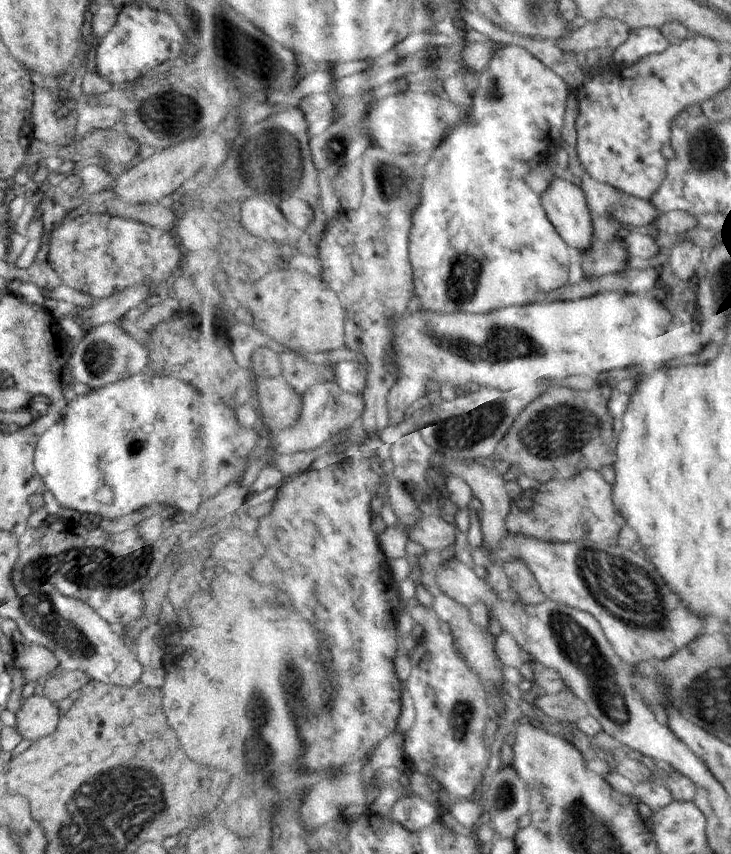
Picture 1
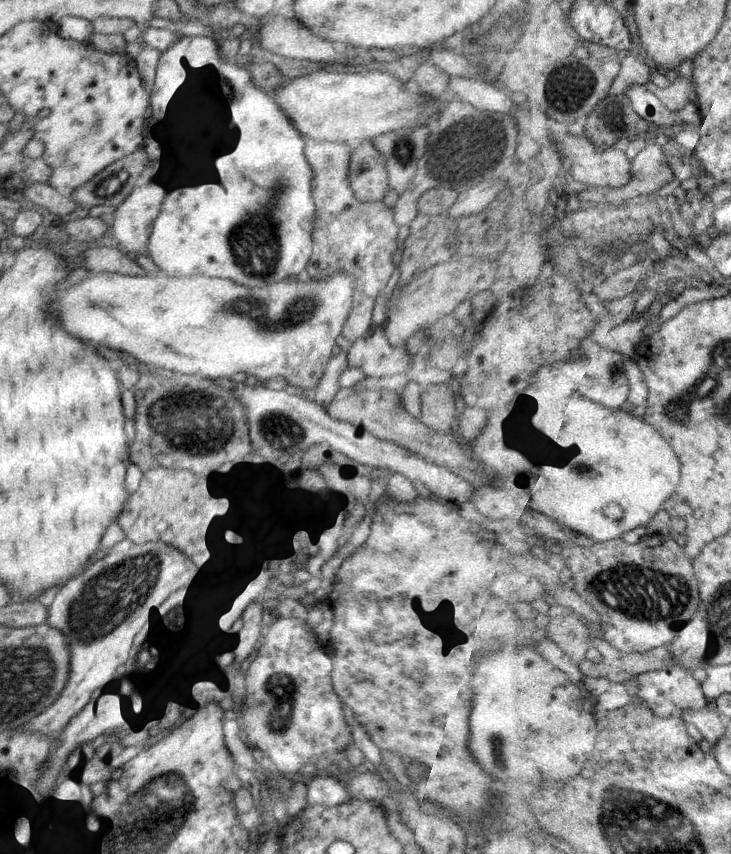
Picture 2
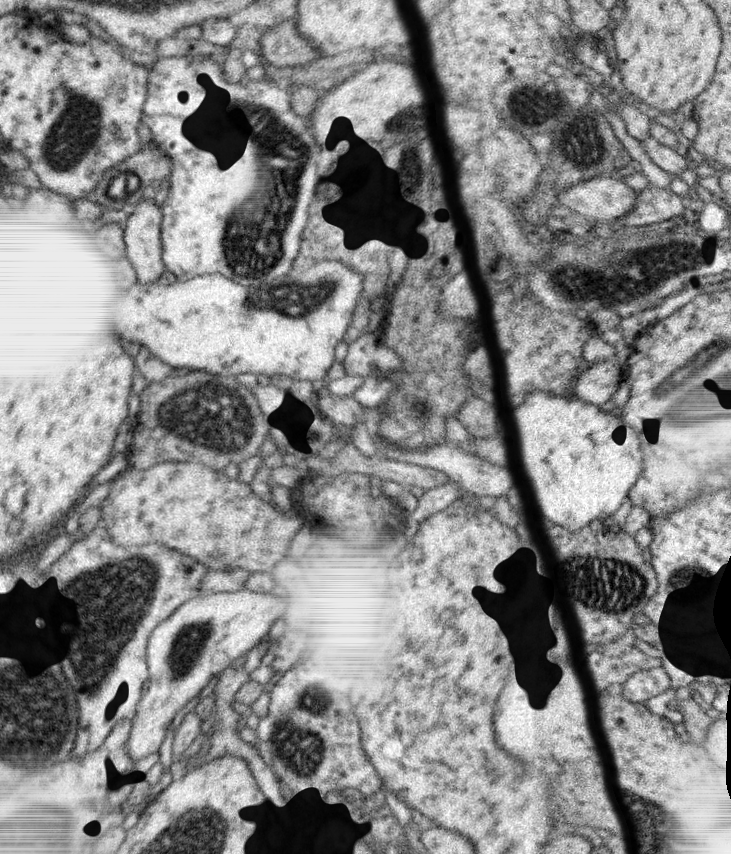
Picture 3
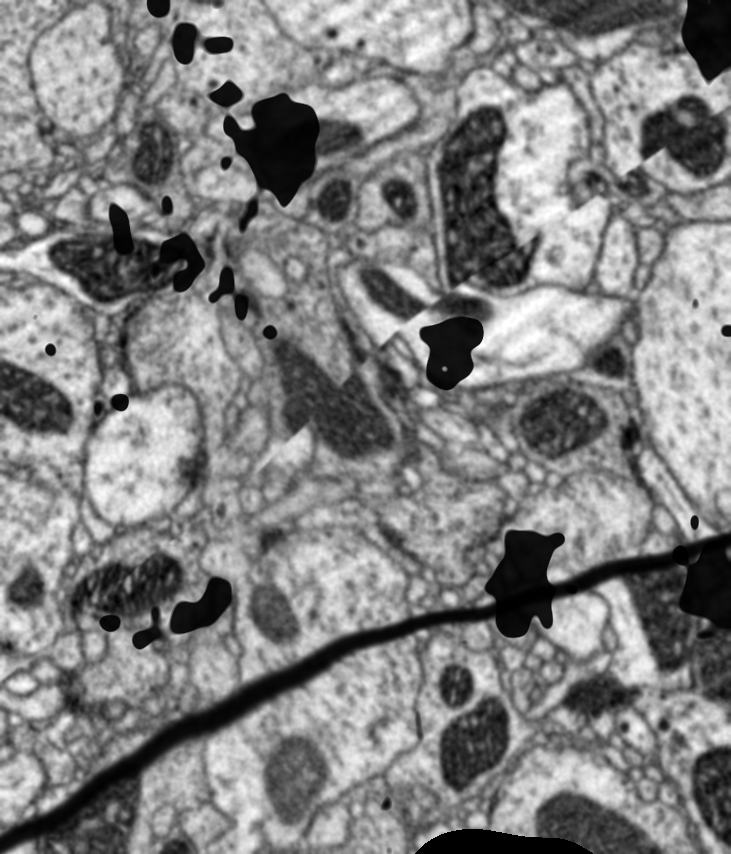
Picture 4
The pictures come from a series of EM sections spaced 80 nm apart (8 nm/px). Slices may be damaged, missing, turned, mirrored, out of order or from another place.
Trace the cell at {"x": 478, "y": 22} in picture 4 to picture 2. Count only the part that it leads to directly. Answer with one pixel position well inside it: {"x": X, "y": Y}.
{"x": 279, "y": 36}

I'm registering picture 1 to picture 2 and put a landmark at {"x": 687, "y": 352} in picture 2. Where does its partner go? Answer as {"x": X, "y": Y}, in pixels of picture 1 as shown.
{"x": 24, "y": 343}

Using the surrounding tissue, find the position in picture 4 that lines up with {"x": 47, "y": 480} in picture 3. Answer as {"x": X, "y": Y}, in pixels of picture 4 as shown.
{"x": 704, "y": 490}

